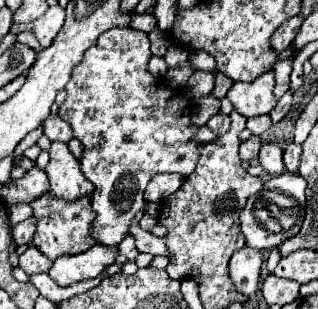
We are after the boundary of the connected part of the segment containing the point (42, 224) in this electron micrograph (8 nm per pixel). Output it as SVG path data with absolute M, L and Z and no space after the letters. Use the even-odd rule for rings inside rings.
M43 194L35 198L31 204L33 218L37 220L37 230L33 234L33 244L51 260L65 256L65 254L81 254L89 250L95 244L95 238L91 236L91 226L95 220L95 212L91 208L91 198L79 198L79 200L61 200L53 194Z

